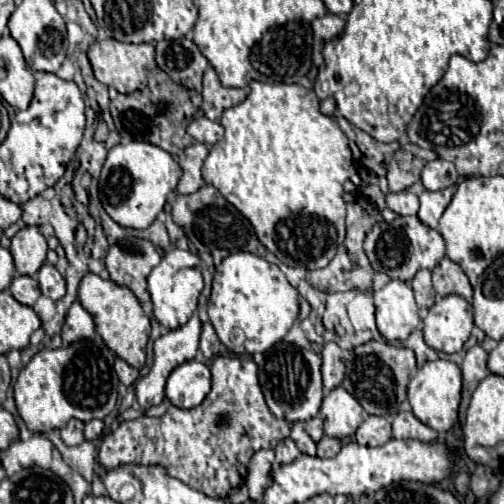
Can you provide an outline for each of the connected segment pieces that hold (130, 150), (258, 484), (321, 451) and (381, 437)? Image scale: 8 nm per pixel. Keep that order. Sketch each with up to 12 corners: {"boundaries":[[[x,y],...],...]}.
{"boundaries":[[[142,141],[110,149],[98,187],[118,225],[146,229],[180,165]],[[260,449],[248,465],[252,499],[270,485],[274,451]],[[324,435],[318,443],[320,457],[334,457],[342,443]],[[368,415],[356,431],[356,441],[378,447],[392,439],[384,417]]]}

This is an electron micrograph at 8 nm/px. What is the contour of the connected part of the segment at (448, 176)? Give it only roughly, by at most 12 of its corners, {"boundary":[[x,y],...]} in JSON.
{"boundary":[[434,159],[422,169],[428,191],[458,183],[450,161]]}

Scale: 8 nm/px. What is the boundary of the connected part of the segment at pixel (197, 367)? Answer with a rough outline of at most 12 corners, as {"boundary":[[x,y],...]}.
{"boundary":[[202,361],[178,365],[166,381],[172,405],[190,409],[210,393]]}

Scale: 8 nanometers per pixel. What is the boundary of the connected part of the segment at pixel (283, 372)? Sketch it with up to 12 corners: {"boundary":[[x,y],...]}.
{"boundary":[[276,343],[258,371],[266,405],[288,423],[322,403],[322,359]]}

